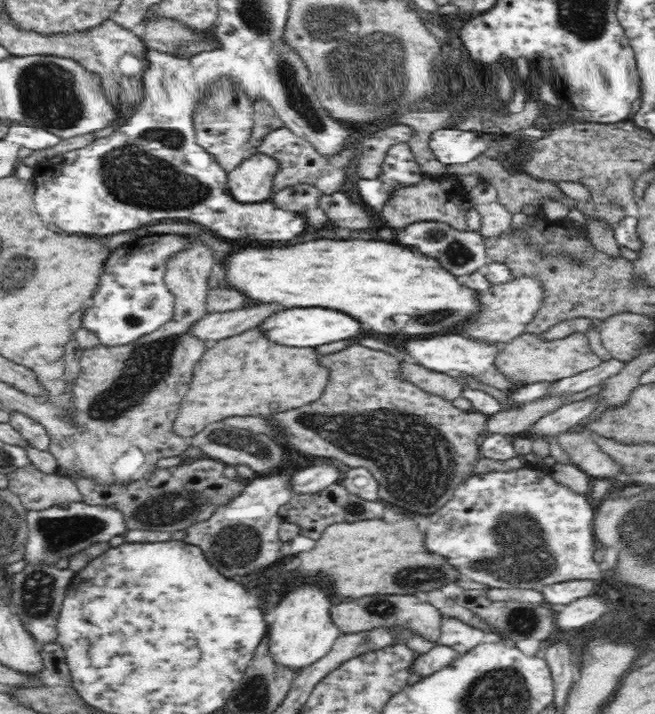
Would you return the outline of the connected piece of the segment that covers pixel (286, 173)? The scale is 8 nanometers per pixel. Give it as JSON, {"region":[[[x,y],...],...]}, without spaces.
{"region":[[[284,126],[282,128],[272,129],[257,146],[258,153],[271,156],[278,161],[279,171],[274,176],[272,184],[272,194],[280,192],[288,187],[299,184],[310,184],[324,195],[329,195],[340,190],[342,182],[346,178],[346,166],[351,156],[349,149],[346,148],[340,153],[333,154],[332,157],[325,157],[304,137],[298,136],[291,129]]]}

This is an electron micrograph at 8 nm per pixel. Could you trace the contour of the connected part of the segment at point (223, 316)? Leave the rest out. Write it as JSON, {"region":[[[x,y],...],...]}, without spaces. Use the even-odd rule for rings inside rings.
{"region":[[[260,304],[252,308],[240,308],[234,312],[207,313],[190,328],[190,333],[208,343],[224,340],[262,324],[268,316],[272,316],[278,310],[282,310],[282,306],[278,304]]]}

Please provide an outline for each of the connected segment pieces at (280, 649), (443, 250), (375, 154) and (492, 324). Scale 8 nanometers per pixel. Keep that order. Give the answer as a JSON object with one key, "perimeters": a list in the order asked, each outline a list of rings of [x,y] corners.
{"perimeters":[[[[316,584],[294,588],[284,596],[284,600],[274,610],[276,620],[270,628],[270,640],[268,640],[269,652],[277,665],[298,672],[323,659],[333,649],[333,644],[341,632],[331,619],[332,602],[328,594]]],[[[444,221],[410,223],[404,230],[396,232],[396,240],[398,240],[398,244],[418,248],[426,256],[440,260],[440,264],[444,264],[444,268],[448,268],[448,272],[452,272],[454,276],[458,277],[478,272],[480,268],[489,263],[485,240],[478,231],[455,229]]],[[[385,122],[388,128],[380,128],[380,132],[372,134],[368,140],[362,140],[362,154],[358,158],[357,174],[360,179],[372,180],[383,172],[382,164],[391,147],[398,143],[412,140],[413,130],[400,122]]],[[[516,277],[507,283],[491,285],[480,294],[483,311],[478,319],[464,324],[463,337],[487,341],[488,344],[506,344],[525,332],[527,325],[536,318],[544,299],[543,283],[536,277]]]]}

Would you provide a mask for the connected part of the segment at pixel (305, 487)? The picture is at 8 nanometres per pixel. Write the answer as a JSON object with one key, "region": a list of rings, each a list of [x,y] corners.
{"region":[[[312,465],[301,469],[292,476],[292,494],[316,494],[327,486],[340,483],[342,476],[336,465]]]}

